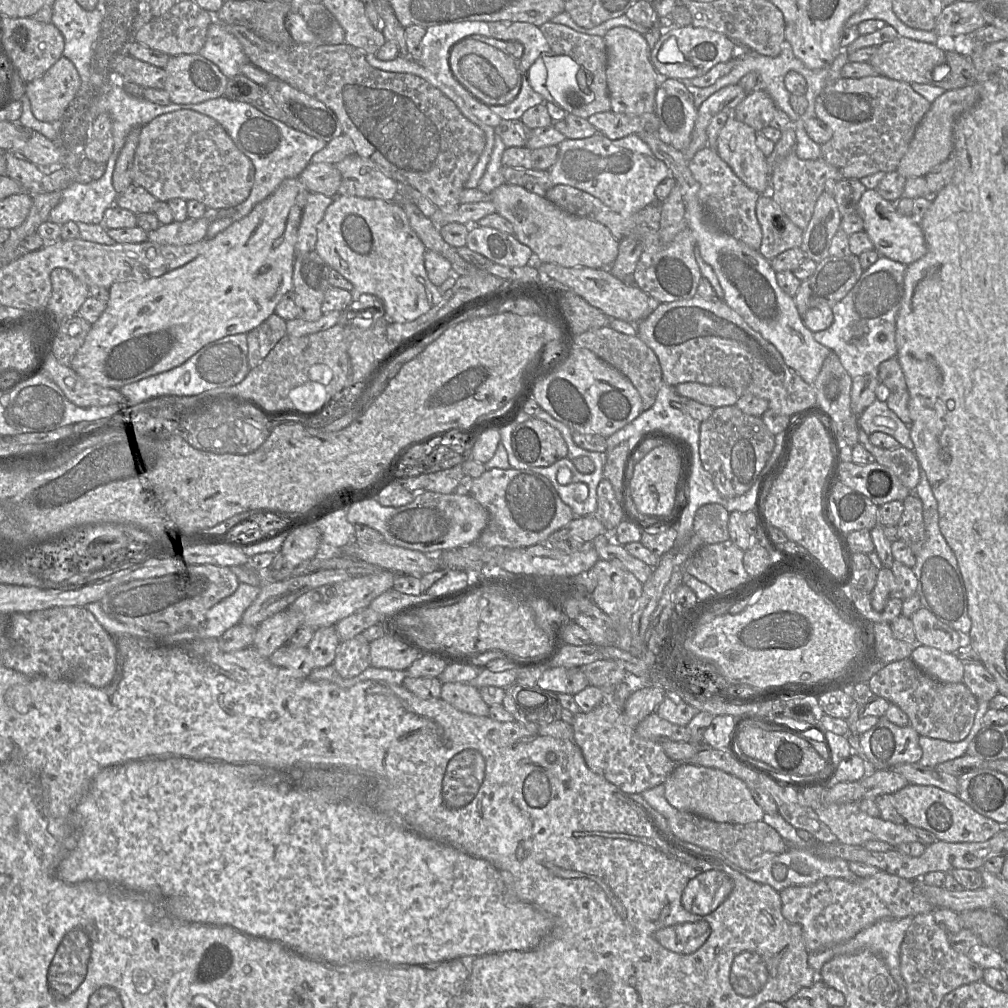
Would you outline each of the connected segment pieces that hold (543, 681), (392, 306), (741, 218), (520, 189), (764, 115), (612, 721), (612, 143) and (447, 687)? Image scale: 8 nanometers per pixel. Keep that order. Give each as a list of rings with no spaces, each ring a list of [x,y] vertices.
[[[548,667],[537,680],[542,689],[574,696],[589,685],[580,667]]]
[[[353,196],[333,197],[321,222],[317,225],[315,251],[332,270],[339,272],[353,286],[352,302],[361,294],[371,294],[379,298],[390,322],[410,322],[436,306],[442,299],[439,288],[429,280],[425,266],[426,248],[412,230],[408,218],[396,202],[379,199],[365,199]]]
[[[709,146],[699,150],[688,162],[688,167],[699,183],[699,200],[703,204],[708,220],[721,232],[744,242],[758,250],[762,242],[762,229],[756,217],[756,203],[760,194],[749,188],[729,165]]]
[[[503,183],[490,194],[496,212],[514,228],[514,236],[527,245],[542,262],[563,267],[609,268],[618,255],[619,241],[603,224],[567,213],[545,196],[527,191],[523,186]]]
[[[763,89],[753,90],[737,105],[734,117],[760,132],[769,126],[776,110],[776,105],[769,94]]]
[[[627,673],[622,683],[601,689],[603,698],[592,711],[573,716],[573,741],[580,747],[587,766],[625,794],[640,794],[663,784],[676,763],[665,754],[661,743],[640,737],[636,727],[627,724],[624,704],[633,692]]]
[[[597,131],[588,138],[566,138],[558,147],[557,160],[549,169],[553,185],[564,184],[587,192],[623,216],[657,202],[656,187],[672,175],[667,165],[654,156],[637,134],[611,140]]]
[[[443,683],[441,699],[460,711],[476,716],[488,716],[490,706],[482,699],[479,689],[471,683]]]

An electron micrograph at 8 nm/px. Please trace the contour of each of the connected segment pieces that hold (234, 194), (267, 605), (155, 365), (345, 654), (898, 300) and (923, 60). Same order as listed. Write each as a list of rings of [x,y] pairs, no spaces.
[[[181,110],[171,114],[164,114],[141,127],[139,142],[135,151],[132,165],[132,183],[145,188],[158,201],[168,202],[172,199],[183,199],[186,202],[195,200],[204,204],[208,210],[233,208],[243,203],[250,195],[255,180],[255,168],[251,160],[245,156],[234,144],[225,129],[214,119],[192,110]]]
[[[320,570],[307,575],[263,583],[254,602],[245,610],[240,622],[258,627],[265,619],[286,610],[298,597],[320,586],[335,584],[353,577],[345,570]]]
[[[298,178],[285,179],[276,191],[265,200],[256,204],[252,211],[244,218],[233,222],[224,231],[212,239],[206,240],[204,250],[195,259],[182,267],[174,269],[160,277],[152,278],[144,282],[128,281],[116,282],[110,286],[109,301],[107,307],[99,319],[92,324],[83,345],[73,357],[70,367],[82,378],[90,383],[104,388],[119,390],[122,386],[139,381],[141,379],[171,370],[186,362],[204,346],[213,343],[223,337],[240,333],[248,333],[262,324],[270,315],[275,313],[276,305],[283,295],[293,289],[293,269],[295,261],[295,245],[298,228],[303,208],[309,191],[301,184]]]
[[[361,633],[352,639],[341,641],[332,664],[343,678],[359,675],[371,666],[370,643]]]
[[[880,256],[861,277],[848,294],[832,306],[834,320],[829,328],[813,332],[815,340],[835,352],[848,374],[855,378],[862,375],[877,376],[879,365],[897,355],[896,320],[904,296],[904,277],[907,265]]]
[[[898,36],[878,46],[869,63],[878,75],[907,83],[932,85],[936,66],[946,63],[946,51],[935,44]]]

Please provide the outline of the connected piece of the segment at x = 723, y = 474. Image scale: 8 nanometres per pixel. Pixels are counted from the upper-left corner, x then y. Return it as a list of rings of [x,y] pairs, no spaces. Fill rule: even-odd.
[[[736,405],[715,408],[712,415],[700,425],[700,459],[711,475],[714,485],[724,498],[735,498],[747,493],[757,481],[775,447],[775,435],[761,417],[743,413]]]

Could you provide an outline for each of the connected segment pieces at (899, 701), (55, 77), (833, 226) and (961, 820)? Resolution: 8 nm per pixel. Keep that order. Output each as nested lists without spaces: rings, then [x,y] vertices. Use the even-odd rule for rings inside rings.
[[[910,657],[886,664],[867,684],[874,695],[887,699],[906,713],[920,736],[959,742],[973,726],[979,703],[969,688],[963,682],[947,683],[930,677]]]
[[[61,57],[42,76],[26,84],[33,116],[40,122],[58,122],[74,99],[81,79],[74,64]]]
[[[824,191],[803,232],[801,249],[806,257],[819,263],[830,255],[829,248],[834,235],[840,229],[841,219],[834,196]]]
[[[908,784],[892,794],[892,804],[907,824],[932,832],[940,841],[984,842],[1003,827],[995,820],[976,812],[958,795],[935,786]]]

